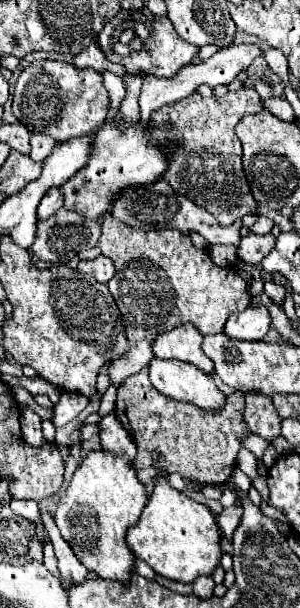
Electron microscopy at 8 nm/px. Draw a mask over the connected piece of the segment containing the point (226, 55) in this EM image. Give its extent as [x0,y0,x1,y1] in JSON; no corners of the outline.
[140,44,260,122]

